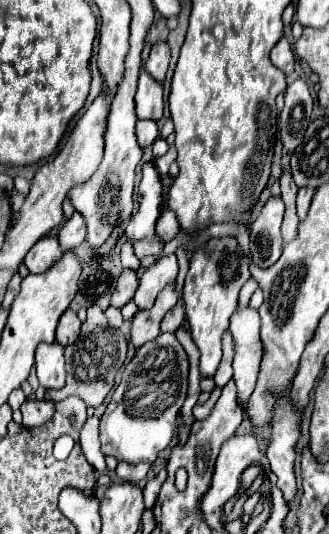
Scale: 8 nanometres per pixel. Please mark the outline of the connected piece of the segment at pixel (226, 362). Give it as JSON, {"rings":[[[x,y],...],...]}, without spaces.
{"rings":[[[226,333],[224,335],[224,357],[222,357],[222,363],[220,363],[220,367],[218,367],[218,371],[216,371],[216,375],[212,377],[214,379],[214,385],[218,387],[218,389],[222,389],[230,379],[232,379],[232,353],[234,353],[234,347],[232,347],[232,339],[230,339],[230,333]]]}

